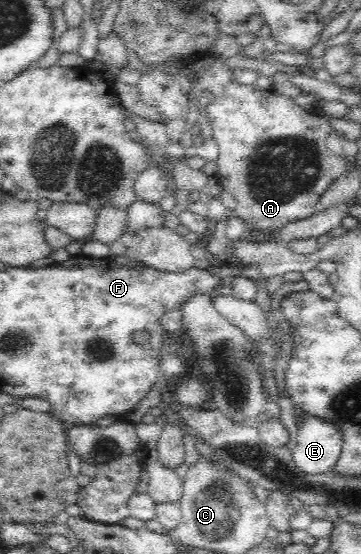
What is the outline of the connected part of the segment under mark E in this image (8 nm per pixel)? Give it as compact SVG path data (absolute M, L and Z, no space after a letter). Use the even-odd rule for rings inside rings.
M302 415L294 436L292 460L306 474L328 473L342 450L341 434L323 420Z

